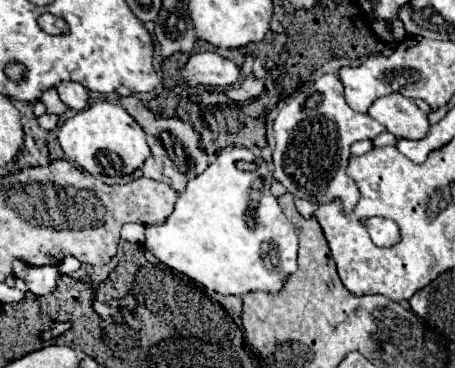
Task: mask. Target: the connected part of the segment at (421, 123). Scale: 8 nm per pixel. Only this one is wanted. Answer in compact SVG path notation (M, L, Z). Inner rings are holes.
M392 92L388 96L378 98L368 114L386 126L388 132L396 134L396 138L408 138L408 140L420 140L428 132L428 120L426 114L414 104L412 98L406 98L398 92Z

